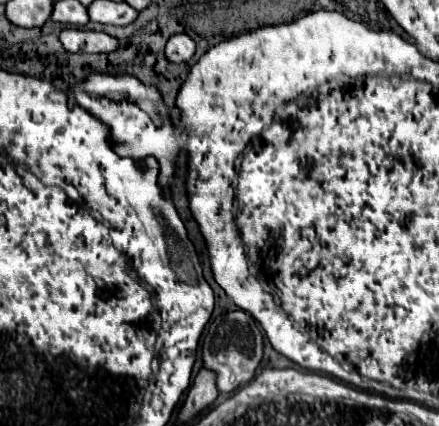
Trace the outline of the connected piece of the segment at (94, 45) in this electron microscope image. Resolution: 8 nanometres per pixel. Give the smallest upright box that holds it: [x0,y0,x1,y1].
[58,27,118,53]

